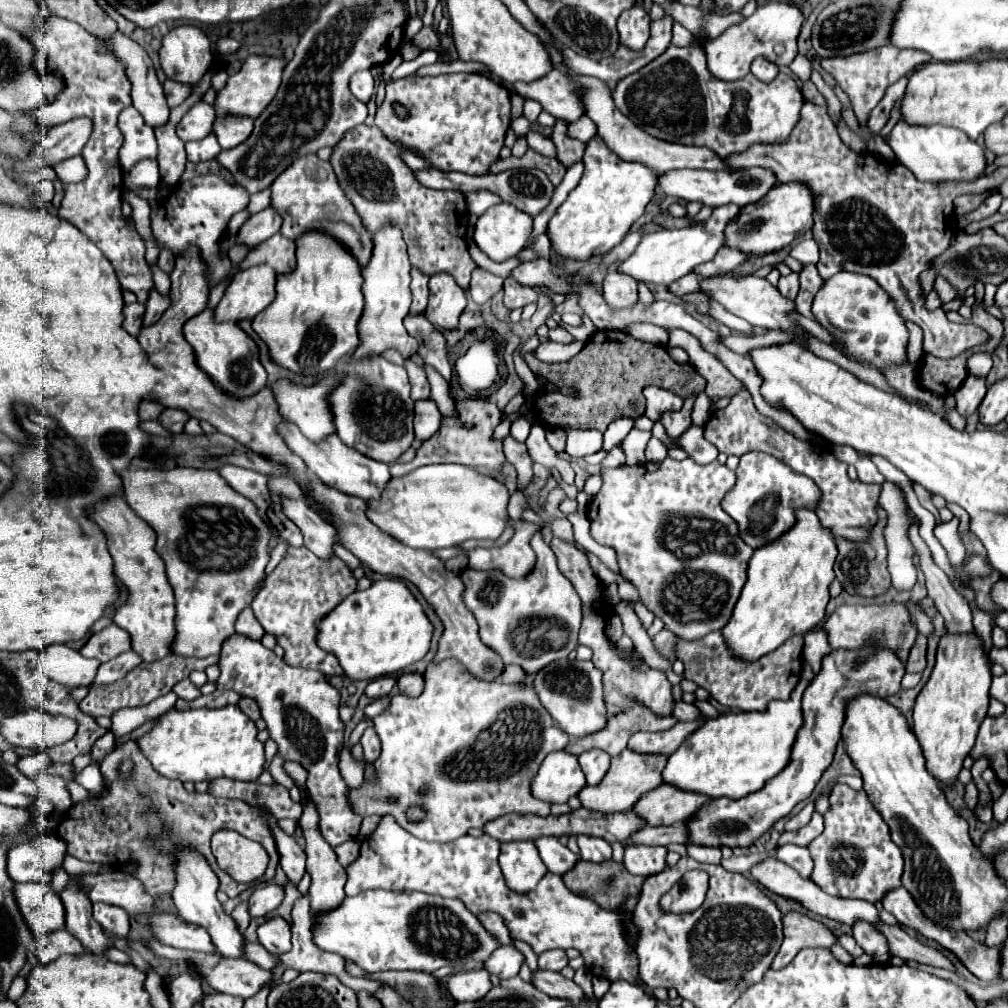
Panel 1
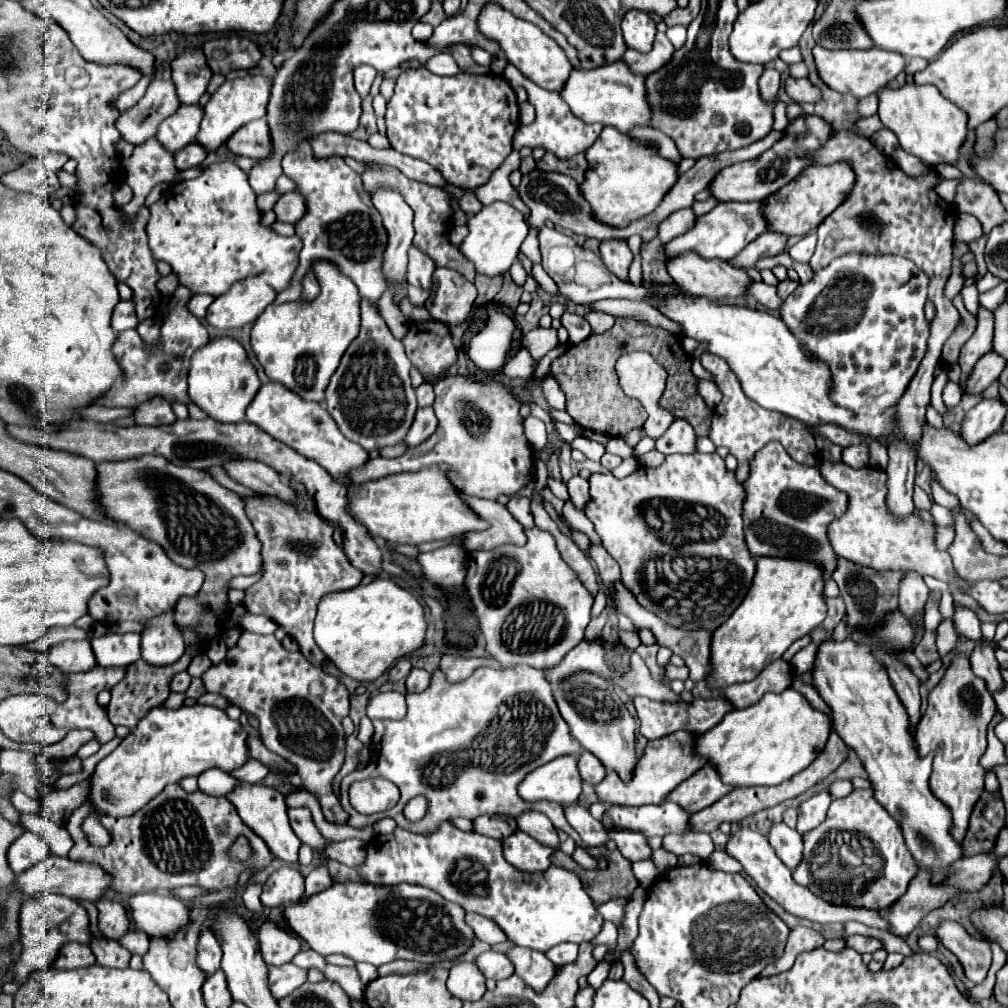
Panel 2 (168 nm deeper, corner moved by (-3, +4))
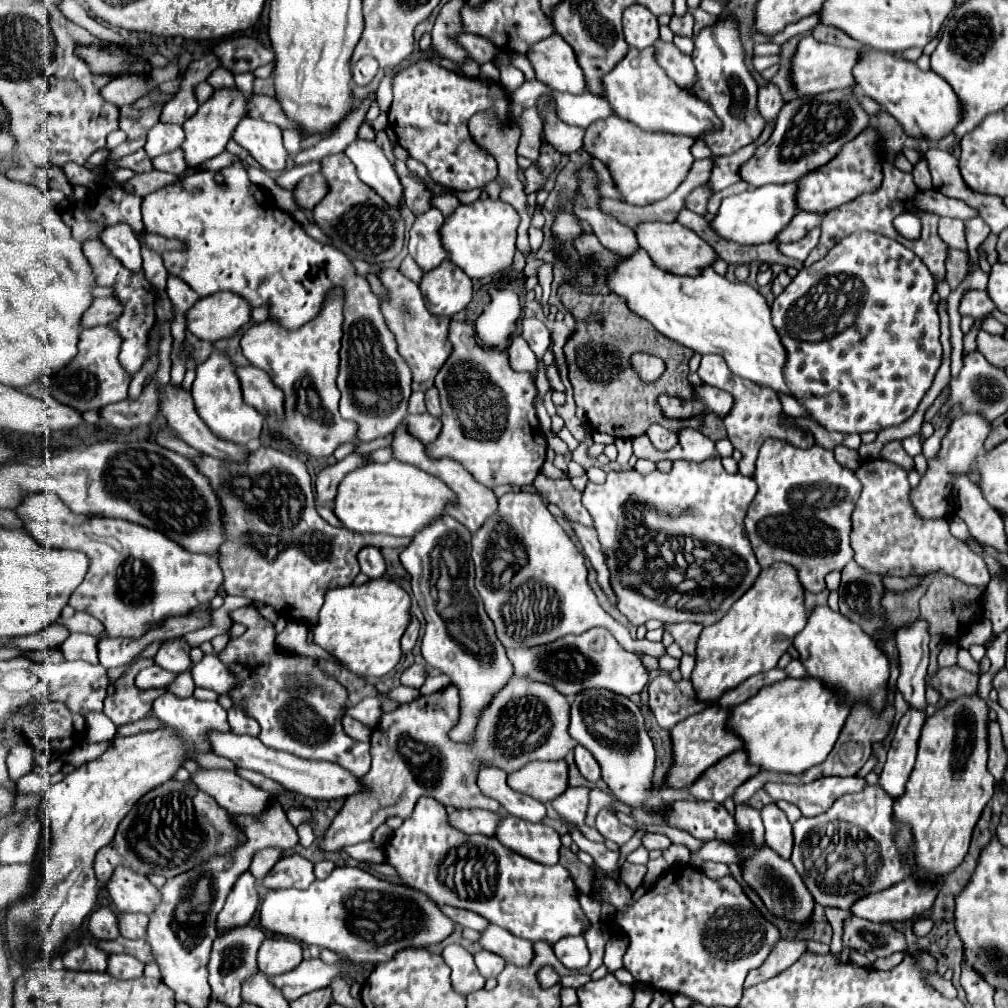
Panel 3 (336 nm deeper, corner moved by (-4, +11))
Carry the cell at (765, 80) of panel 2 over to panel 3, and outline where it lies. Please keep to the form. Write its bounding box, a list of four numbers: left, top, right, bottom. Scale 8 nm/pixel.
[758,82,784,120]

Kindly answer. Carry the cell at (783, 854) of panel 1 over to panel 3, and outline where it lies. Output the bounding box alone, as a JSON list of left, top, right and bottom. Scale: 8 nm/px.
[762,804,794,860]

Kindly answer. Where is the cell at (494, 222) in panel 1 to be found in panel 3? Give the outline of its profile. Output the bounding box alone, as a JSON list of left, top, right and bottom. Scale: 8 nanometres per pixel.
[442,200,520,278]

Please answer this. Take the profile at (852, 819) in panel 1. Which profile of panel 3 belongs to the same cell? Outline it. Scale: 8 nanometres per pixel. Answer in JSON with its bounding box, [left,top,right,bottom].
[792,784,916,910]

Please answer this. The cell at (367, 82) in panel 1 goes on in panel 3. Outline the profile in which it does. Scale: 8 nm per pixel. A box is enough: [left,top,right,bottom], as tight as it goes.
[352,56,378,86]

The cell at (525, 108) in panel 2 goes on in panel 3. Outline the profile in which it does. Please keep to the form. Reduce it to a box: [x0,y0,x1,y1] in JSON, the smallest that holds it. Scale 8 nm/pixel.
[542,105,584,154]

